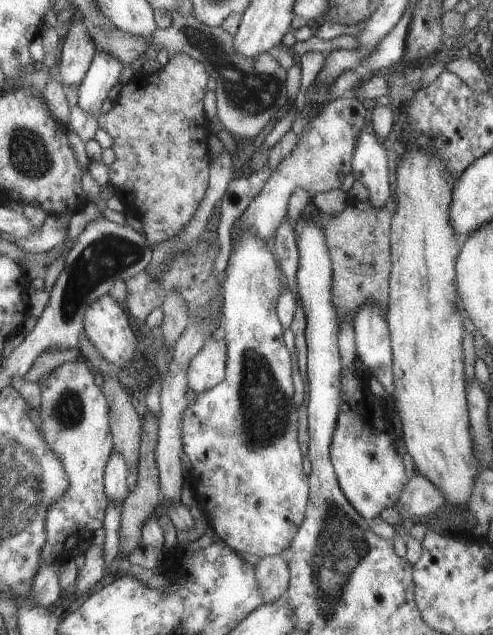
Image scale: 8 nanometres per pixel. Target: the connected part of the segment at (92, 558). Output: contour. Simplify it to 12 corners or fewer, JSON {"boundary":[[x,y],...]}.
{"boundary":[[103,546],[84,551],[74,578],[73,597],[93,591],[104,573]]}

